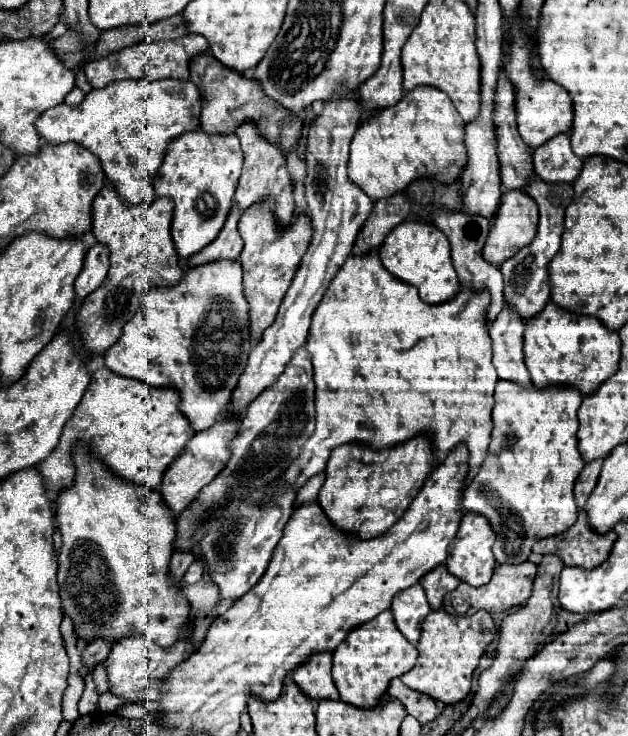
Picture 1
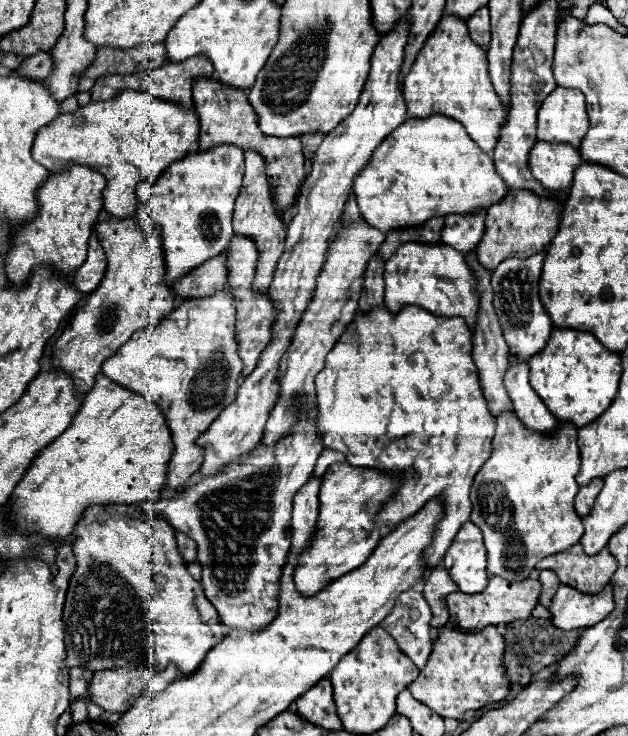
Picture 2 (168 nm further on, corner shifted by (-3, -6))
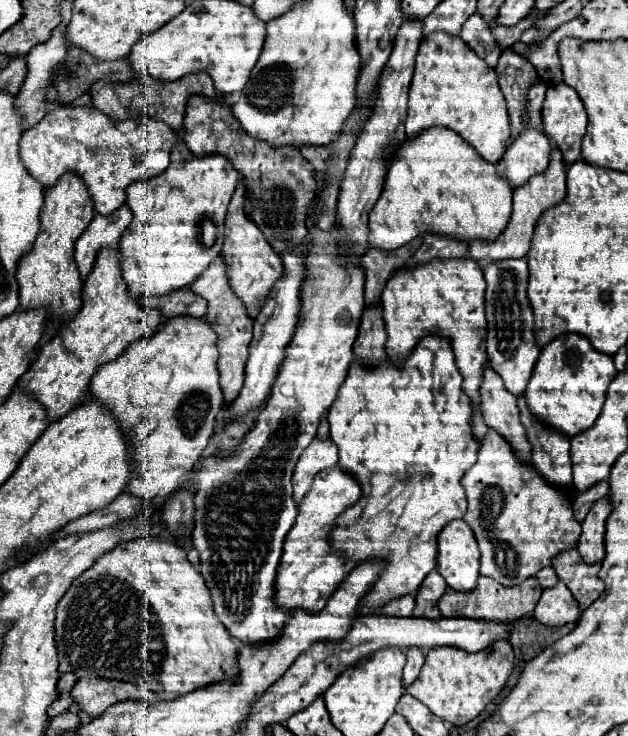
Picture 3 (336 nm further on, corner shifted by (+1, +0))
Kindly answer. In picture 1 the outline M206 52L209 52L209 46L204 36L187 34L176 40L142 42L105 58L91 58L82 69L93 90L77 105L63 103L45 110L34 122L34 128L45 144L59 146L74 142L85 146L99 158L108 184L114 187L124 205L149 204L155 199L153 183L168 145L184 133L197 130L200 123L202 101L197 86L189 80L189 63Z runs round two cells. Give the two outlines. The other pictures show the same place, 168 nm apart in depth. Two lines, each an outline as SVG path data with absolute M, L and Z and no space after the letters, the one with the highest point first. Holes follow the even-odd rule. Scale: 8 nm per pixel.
M187 34L176 40L142 42L129 46L118 52L109 54L105 58L93 59L82 67L88 83L92 89L105 88L110 82L127 79L145 80L189 80L189 63L192 58L209 52L206 38L198 34Z
M127 79L91 90L77 105L63 103L45 110L34 128L45 144L74 142L85 146L99 158L108 184L130 207L154 201L153 183L168 145L184 133L197 130L201 107L200 91L190 80Z

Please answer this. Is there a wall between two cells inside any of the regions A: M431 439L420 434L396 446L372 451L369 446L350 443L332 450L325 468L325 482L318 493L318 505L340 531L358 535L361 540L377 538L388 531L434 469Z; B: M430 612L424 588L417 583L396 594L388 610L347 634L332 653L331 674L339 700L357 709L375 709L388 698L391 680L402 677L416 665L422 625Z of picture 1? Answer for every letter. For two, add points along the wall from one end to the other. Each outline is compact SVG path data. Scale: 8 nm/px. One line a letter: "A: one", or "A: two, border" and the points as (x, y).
A: one
B: two, border (389, 608), (395, 627), (407, 641), (416, 647)

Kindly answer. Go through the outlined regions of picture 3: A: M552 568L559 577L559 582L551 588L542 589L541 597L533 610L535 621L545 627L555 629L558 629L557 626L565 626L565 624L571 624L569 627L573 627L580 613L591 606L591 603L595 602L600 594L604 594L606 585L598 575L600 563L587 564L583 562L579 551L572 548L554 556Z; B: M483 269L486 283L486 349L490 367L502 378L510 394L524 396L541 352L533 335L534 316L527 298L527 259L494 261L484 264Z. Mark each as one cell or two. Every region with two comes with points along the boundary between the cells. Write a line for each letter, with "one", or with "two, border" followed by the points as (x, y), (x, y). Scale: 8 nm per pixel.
A: two, border (559, 580), (564, 583), (581, 611)
B: one

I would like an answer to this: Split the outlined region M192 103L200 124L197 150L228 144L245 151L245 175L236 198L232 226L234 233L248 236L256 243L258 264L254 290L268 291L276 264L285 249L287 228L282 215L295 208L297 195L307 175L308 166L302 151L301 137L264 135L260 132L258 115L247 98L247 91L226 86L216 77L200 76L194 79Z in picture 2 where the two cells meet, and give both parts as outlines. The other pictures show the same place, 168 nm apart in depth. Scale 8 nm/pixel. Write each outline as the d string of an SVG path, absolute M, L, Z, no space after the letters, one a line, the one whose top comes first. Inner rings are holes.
M200 76L194 79L192 103L196 108L200 124L197 150L209 150L218 145L228 144L242 148L244 151L257 152L267 162L266 173L277 213L283 215L287 210L295 208L297 195L308 170L301 137L278 138L264 135L260 132L258 115L247 98L247 91L226 86L216 77Z
M246 150L244 155L245 172L241 191L236 198L232 226L234 233L250 237L258 248L258 264L254 279L254 290L268 291L274 277L276 264L283 255L287 228L282 215L277 213L275 200L266 173L267 162L257 152Z

